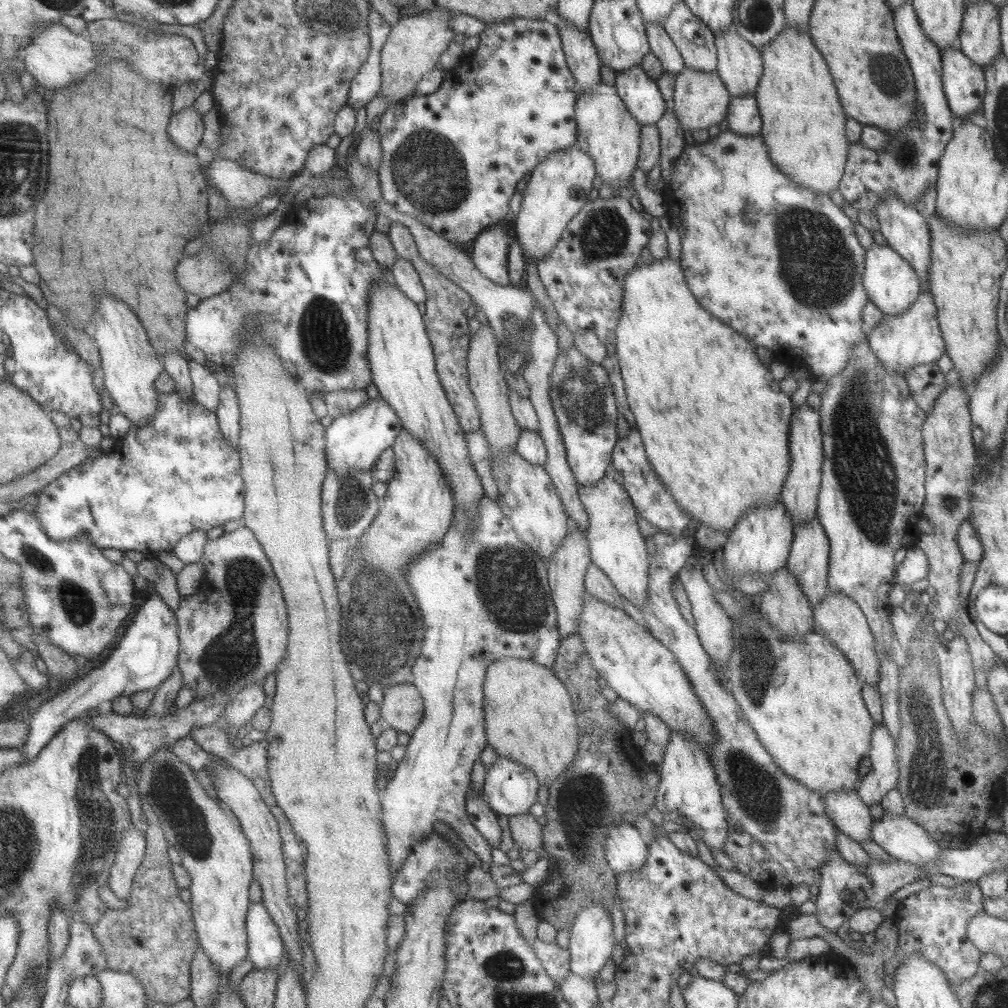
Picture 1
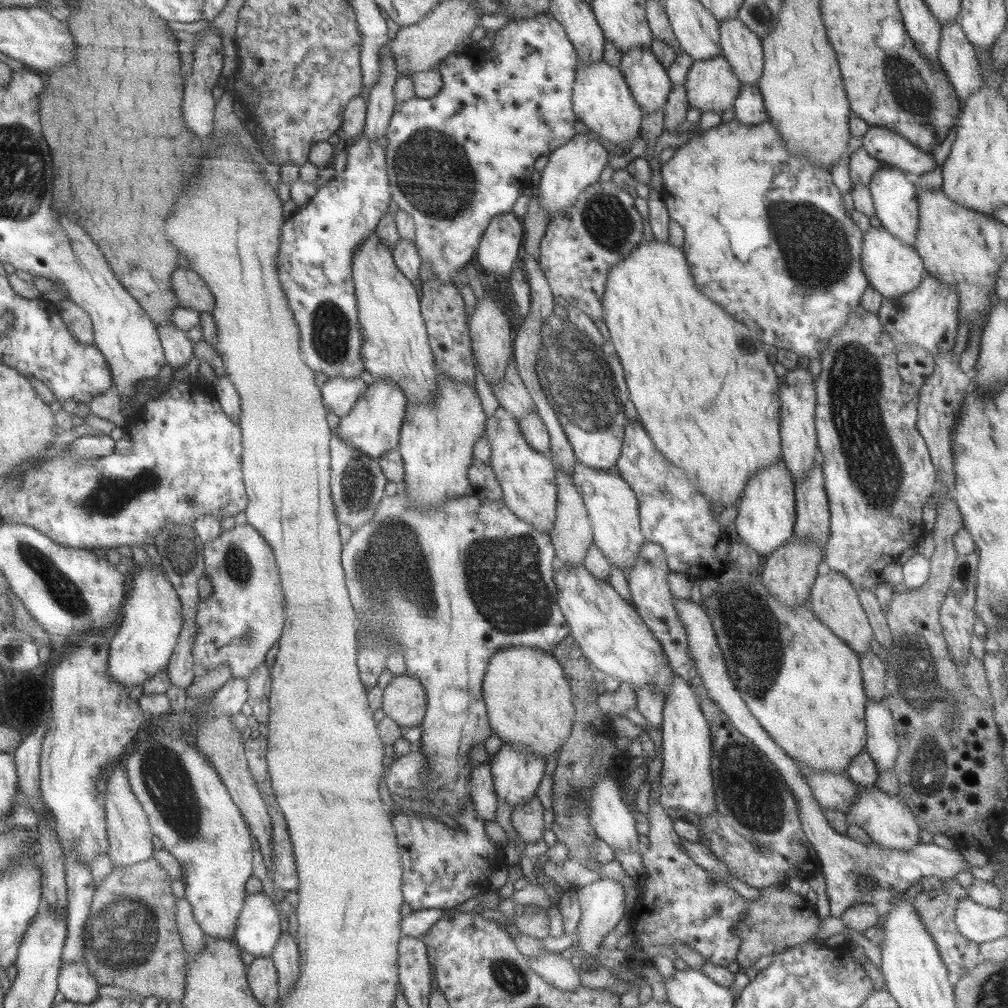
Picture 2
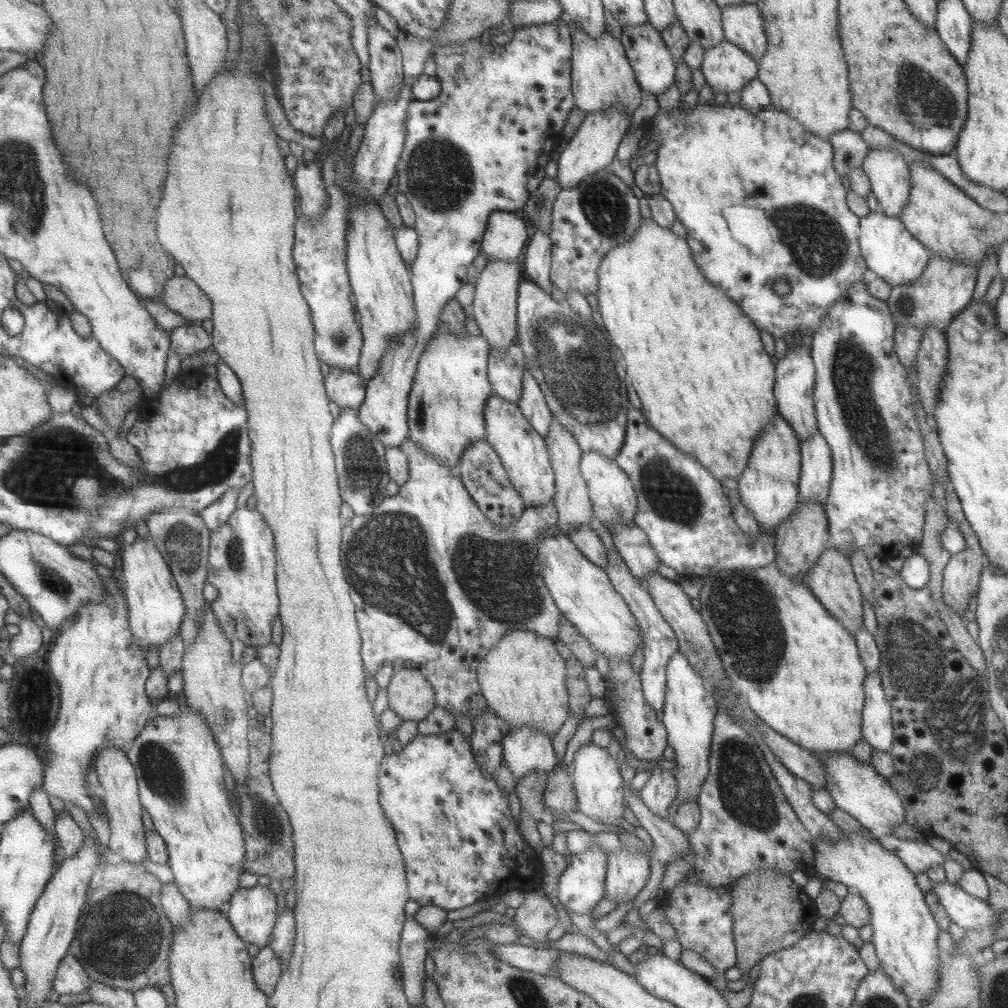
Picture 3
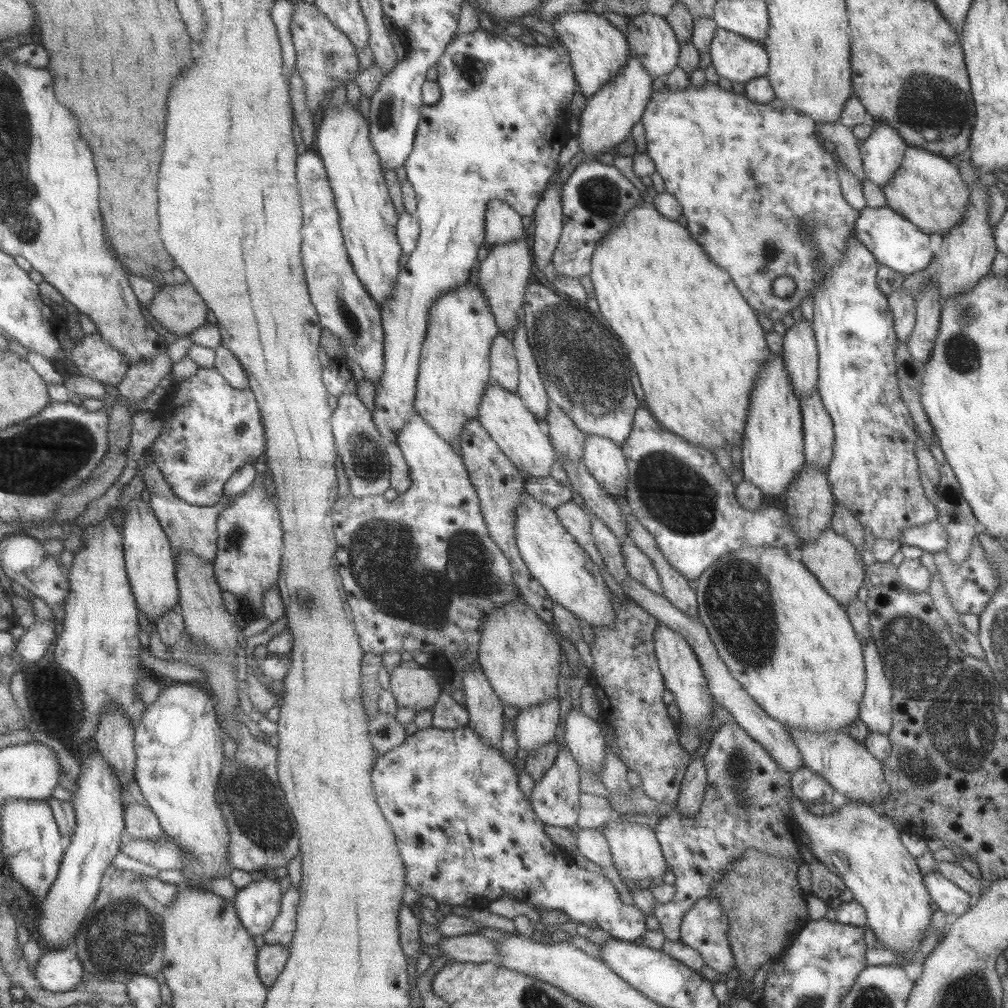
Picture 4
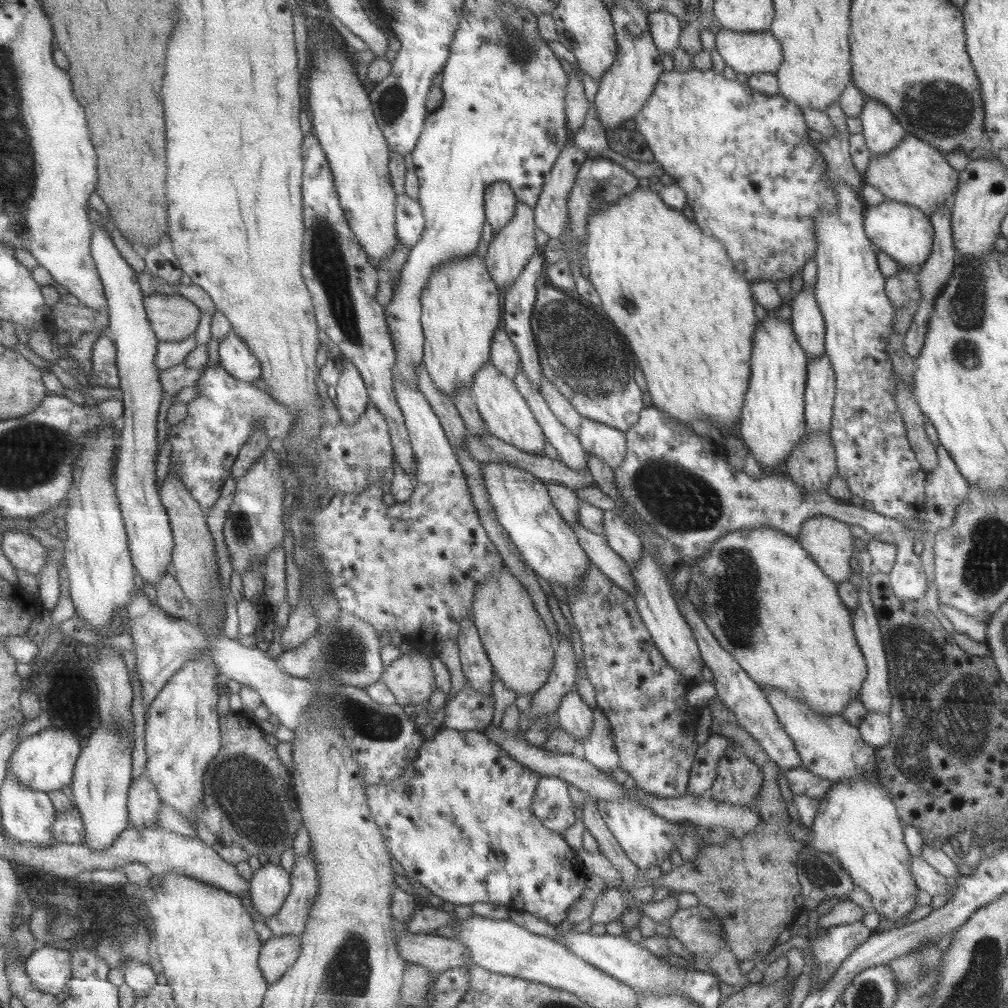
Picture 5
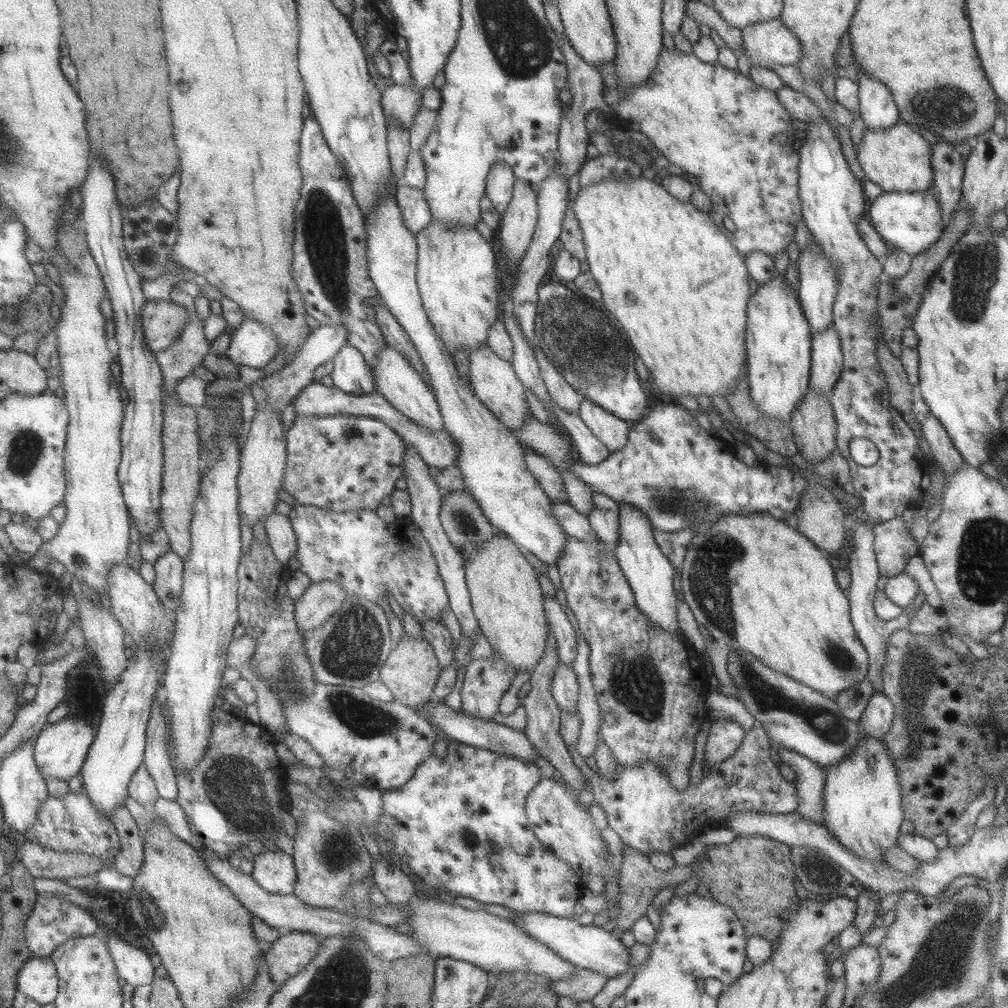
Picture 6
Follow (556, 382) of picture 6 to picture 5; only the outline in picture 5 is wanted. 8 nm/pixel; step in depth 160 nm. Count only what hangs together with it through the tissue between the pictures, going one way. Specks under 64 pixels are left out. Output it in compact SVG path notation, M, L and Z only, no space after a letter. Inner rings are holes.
M541 376L541 381L539 381L538 390L541 397L545 400L547 407L549 407L549 411L553 413L565 429L571 431L571 433L576 436L582 418L579 417L579 414L577 414L575 408L571 406L571 403L569 403L569 401L555 389L555 386L551 385L543 376Z

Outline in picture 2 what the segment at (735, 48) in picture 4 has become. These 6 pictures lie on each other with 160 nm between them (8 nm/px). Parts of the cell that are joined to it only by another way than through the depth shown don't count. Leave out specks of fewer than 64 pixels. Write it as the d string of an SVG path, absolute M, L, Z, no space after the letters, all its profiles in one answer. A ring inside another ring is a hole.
M722 54L707 60L692 61L688 67L682 84L688 106L697 108L700 113L722 113L732 108L741 84Z

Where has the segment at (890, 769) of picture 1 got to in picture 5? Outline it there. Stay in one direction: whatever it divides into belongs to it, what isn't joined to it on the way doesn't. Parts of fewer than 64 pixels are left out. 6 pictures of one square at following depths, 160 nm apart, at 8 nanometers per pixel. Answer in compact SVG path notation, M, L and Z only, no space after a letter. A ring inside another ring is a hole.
M866 548L859 553L857 559L862 583L861 589L857 589L858 605L856 609L853 610L852 629L857 647L860 648L861 654L864 656L864 661L866 662L866 677L861 683L857 697L861 701L862 707L866 712L888 714L892 699L888 689L889 672L887 672L885 649L881 643L881 633L877 624L877 617L873 612L873 607L871 606L871 602L869 602L869 595L867 592L868 582L866 578L869 576L869 573L873 572L872 560Z

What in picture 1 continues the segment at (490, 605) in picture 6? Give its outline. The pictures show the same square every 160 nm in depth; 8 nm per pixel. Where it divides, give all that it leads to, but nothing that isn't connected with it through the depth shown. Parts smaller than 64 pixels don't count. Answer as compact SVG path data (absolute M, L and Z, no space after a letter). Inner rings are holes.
M520 658L494 660L486 668L482 691L486 744L489 744L498 756L526 766L540 785L551 784L570 767L578 749L580 728L576 723L569 693L552 669Z

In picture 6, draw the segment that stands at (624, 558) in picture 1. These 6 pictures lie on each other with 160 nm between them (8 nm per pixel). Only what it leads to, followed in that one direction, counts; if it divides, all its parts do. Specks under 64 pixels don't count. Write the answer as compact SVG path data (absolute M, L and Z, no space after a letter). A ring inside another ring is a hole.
M587 399L581 400L577 414L593 436L605 445L610 453L621 450L627 443L631 423L595 407L595 404Z

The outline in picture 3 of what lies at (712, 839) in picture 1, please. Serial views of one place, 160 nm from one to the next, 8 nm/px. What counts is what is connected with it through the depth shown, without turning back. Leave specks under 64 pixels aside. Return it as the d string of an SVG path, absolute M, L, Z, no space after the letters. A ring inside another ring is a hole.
M677 651L666 664L666 693L662 706L661 724L666 730L666 743L673 749L674 758L668 764L676 782L676 795L669 806L675 810L684 800L696 800L708 773L708 758L712 724L718 708L704 680L695 674L687 659Z

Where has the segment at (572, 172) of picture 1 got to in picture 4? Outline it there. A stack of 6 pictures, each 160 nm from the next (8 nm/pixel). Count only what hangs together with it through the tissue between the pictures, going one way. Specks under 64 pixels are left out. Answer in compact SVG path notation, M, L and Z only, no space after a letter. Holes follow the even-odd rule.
M629 52L626 65L605 86L602 86L593 96L586 99L585 106L579 114L579 130L576 134L578 147L586 157L585 160L595 161L595 158L612 150L613 144L623 142L635 122L639 122L647 102L653 94L651 82L653 79L640 66L639 61Z

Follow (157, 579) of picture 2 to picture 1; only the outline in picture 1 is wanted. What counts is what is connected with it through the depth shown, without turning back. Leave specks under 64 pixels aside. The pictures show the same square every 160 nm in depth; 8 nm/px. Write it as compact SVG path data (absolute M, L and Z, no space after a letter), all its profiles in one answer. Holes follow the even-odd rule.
M158 593L151 596L139 607L135 622L125 627L123 641L106 660L90 666L85 673L68 684L64 691L44 703L30 720L30 735L23 750L26 764L34 761L39 753L54 740L55 735L75 718L89 716L91 712L108 707L119 697L131 696L145 690L156 690L177 668L179 662L179 626L177 616L171 613Z

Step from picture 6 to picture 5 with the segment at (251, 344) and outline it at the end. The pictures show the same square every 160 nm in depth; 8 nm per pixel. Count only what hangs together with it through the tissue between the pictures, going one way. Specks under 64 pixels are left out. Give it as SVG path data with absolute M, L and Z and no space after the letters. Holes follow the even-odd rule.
M235 331L220 342L220 365L244 382L255 383L260 378L261 368L255 353Z

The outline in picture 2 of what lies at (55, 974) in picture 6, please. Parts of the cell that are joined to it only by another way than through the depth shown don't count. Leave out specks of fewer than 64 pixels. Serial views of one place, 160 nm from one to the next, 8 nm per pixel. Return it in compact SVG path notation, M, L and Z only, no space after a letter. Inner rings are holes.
M68 962L60 972L60 992L66 999L79 1004L91 1004L98 999L101 985L85 962Z

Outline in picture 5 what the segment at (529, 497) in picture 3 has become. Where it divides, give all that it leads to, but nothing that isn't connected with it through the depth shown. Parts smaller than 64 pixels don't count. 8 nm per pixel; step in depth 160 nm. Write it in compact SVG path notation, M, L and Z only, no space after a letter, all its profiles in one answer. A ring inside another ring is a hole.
M488 363L479 368L479 371L473 375L470 390L475 398L476 410L483 419L488 435L509 444L521 452L526 452L533 456L544 454L543 447L545 442L541 428L525 400L515 389L513 381L503 377L503 374L499 373L493 365Z

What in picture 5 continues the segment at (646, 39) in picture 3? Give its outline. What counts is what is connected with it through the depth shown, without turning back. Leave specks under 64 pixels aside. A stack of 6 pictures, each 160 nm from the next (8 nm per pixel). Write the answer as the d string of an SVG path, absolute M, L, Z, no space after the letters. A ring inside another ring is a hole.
M670 11L647 12L647 25L651 40L659 54L672 56L678 47L683 24Z

